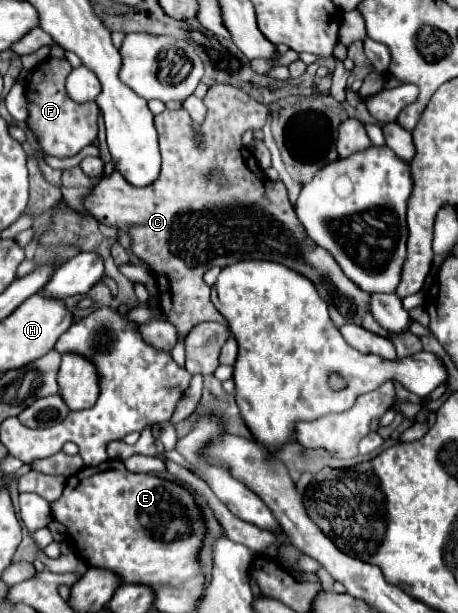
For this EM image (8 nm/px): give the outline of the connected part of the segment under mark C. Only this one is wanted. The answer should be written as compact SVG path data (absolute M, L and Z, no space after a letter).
M222 83L210 85L202 101L208 113L200 125L200 143L194 139L192 119L188 115L164 111L154 117L162 171L152 185L134 187L114 169L112 175L102 177L86 199L86 209L100 223L130 233L130 249L150 265L158 283L160 309L168 321L176 325L178 335L188 335L192 327L204 321L226 325L210 301L210 287L202 281L202 275L210 267L226 267L244 259L266 259L308 277L328 303L328 313L336 327L352 321L372 333L388 337L388 331L370 315L368 293L354 285L354 281L348 281L348 277L340 273L340 265L336 265L334 257L308 237L288 201L284 183L266 179L254 155L242 145L244 131L260 127L260 121L266 121L270 109L242 89Z

